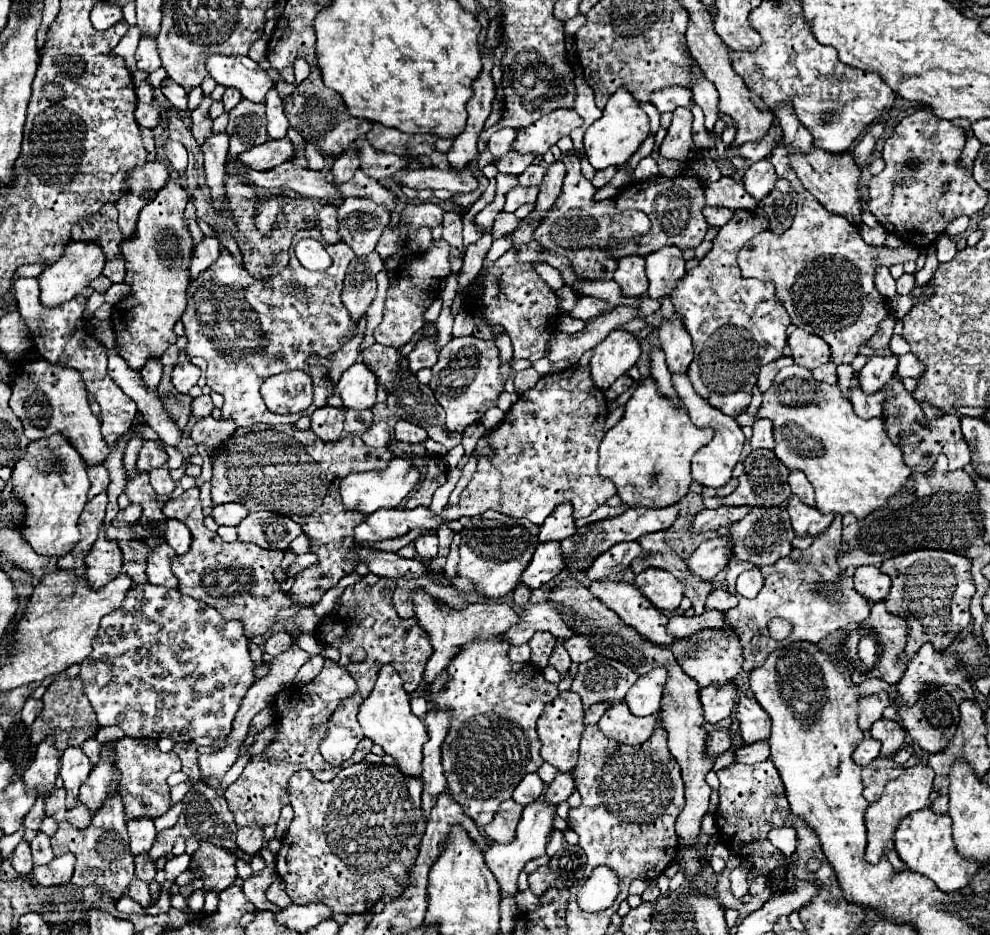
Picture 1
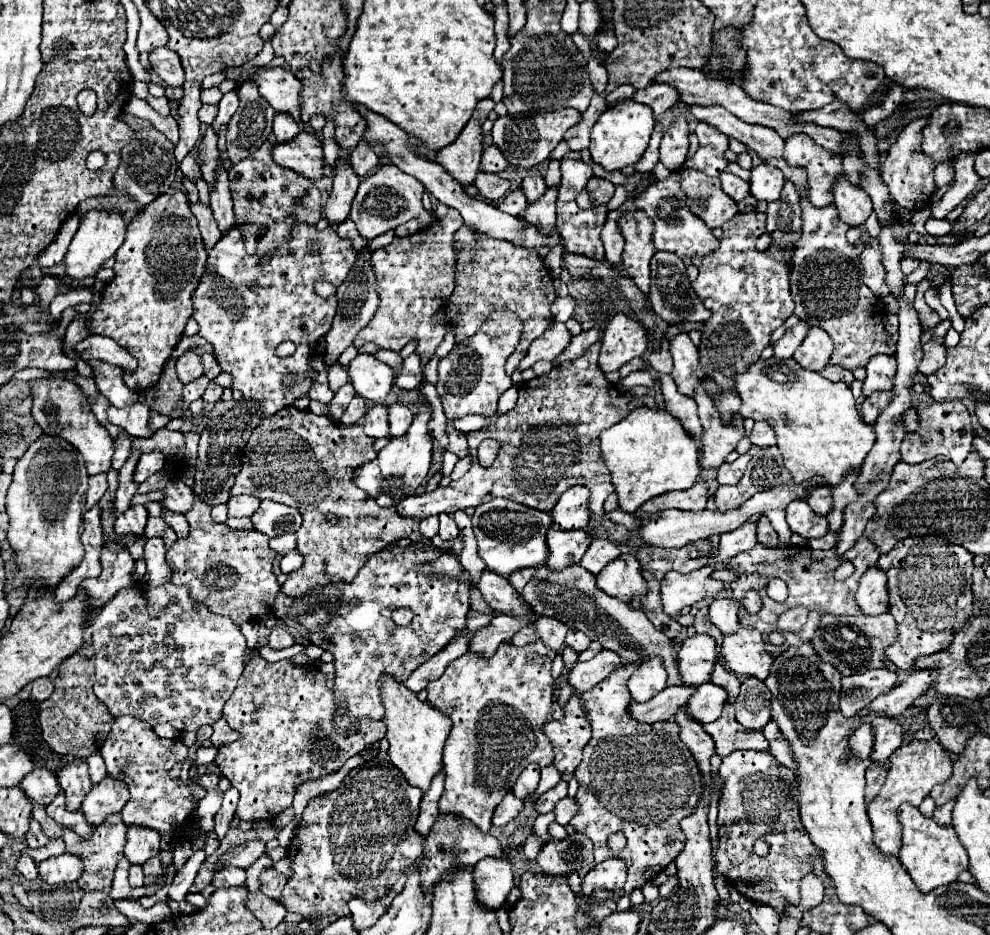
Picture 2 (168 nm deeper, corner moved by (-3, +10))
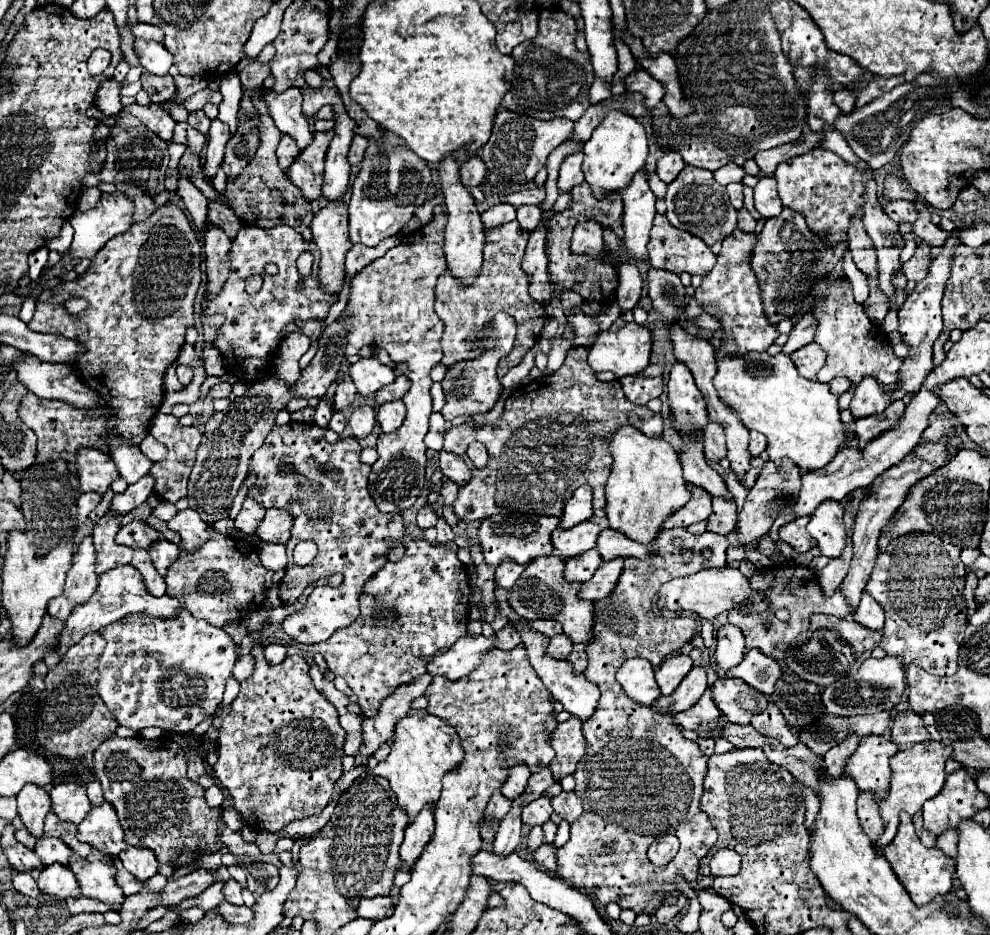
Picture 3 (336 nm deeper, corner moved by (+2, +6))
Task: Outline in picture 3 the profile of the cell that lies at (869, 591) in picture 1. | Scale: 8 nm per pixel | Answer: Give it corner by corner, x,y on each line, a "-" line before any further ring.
866,591
862,595
862,601
860,601
856,613
854,613
854,619
856,619
856,623
860,623
872,631
880,631
884,627
884,611
876,603
876,599
872,599

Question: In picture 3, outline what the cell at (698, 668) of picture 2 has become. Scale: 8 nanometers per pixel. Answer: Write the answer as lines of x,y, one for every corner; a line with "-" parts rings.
670,655
656,671
656,683
662,695
672,695
686,673
692,669
692,659
688,655

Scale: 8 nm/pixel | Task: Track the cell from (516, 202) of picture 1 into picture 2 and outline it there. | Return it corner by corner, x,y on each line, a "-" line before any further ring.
513,189
513,191
509,191
509,193
503,197
503,201
499,203
499,209
501,209
503,213
515,215
515,217
517,217
525,207
527,207
527,197
525,197
523,189

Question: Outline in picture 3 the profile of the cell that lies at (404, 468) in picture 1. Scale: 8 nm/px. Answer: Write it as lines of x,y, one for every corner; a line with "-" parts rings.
434,215
428,225
406,235
406,241
362,269
352,279
346,311
338,317
338,321
348,327
346,355
356,355
366,345
386,349
390,359
396,363
396,369
410,379
410,389
402,397
408,411
406,419
396,431
378,437
376,449
380,459
370,471
368,489
382,513
400,513
412,507
426,485
426,445
422,439
428,433
428,419
432,413
430,371
442,359
440,339
444,331
444,321
440,321
434,311
436,279
446,267
442,249
444,227
446,215

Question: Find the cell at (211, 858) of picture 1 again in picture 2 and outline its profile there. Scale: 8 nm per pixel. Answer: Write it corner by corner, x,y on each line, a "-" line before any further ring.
221,865
213,871
213,887
231,887
231,885
245,885
245,869
233,865

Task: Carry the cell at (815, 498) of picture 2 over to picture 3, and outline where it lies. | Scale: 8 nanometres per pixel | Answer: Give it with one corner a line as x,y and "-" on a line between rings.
824,501
812,513
808,523
808,533
818,541
822,555
840,557
848,539
848,531
844,529
844,521
840,521
840,513
844,513
838,501

